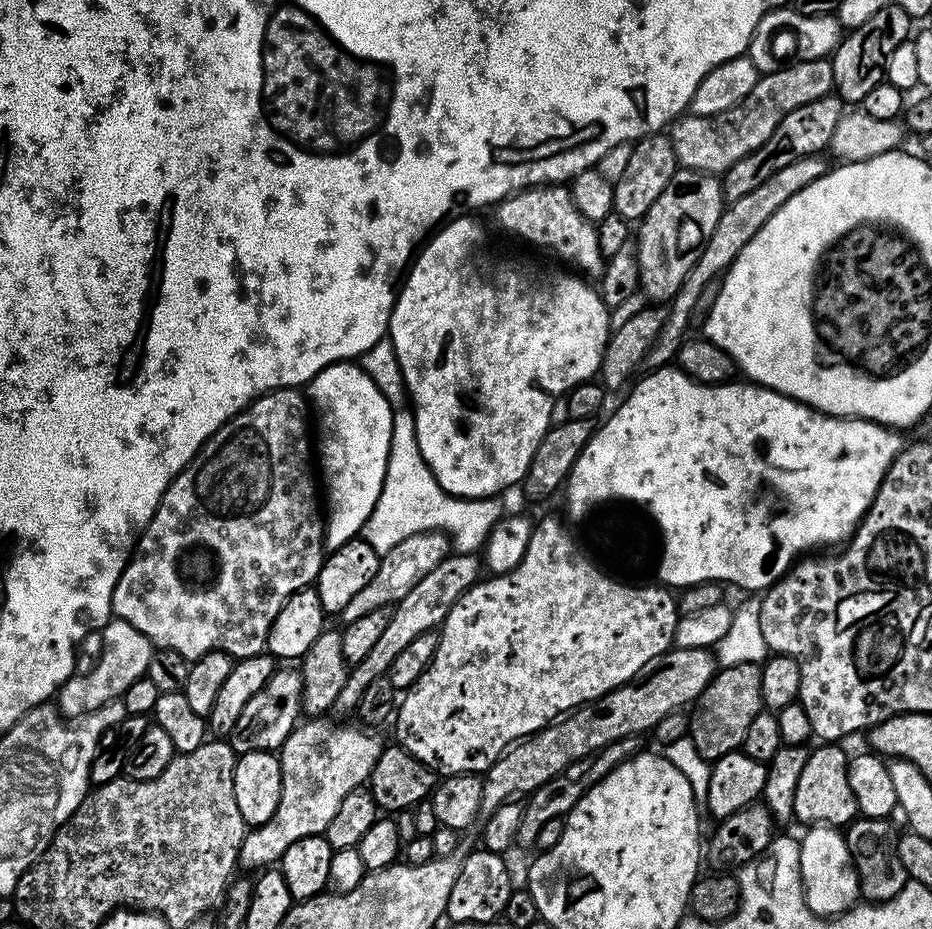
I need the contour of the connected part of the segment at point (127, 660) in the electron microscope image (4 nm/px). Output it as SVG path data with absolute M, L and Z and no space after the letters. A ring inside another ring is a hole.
M112 618L104 625L99 636L104 649L101 650L100 661L93 666L92 673L84 677L74 674L61 686L58 693L61 704L59 707L68 708L69 717L79 718L86 712L98 710L107 700L117 699L135 680L147 677L154 646L150 638L142 634L142 630L134 630L130 622Z

